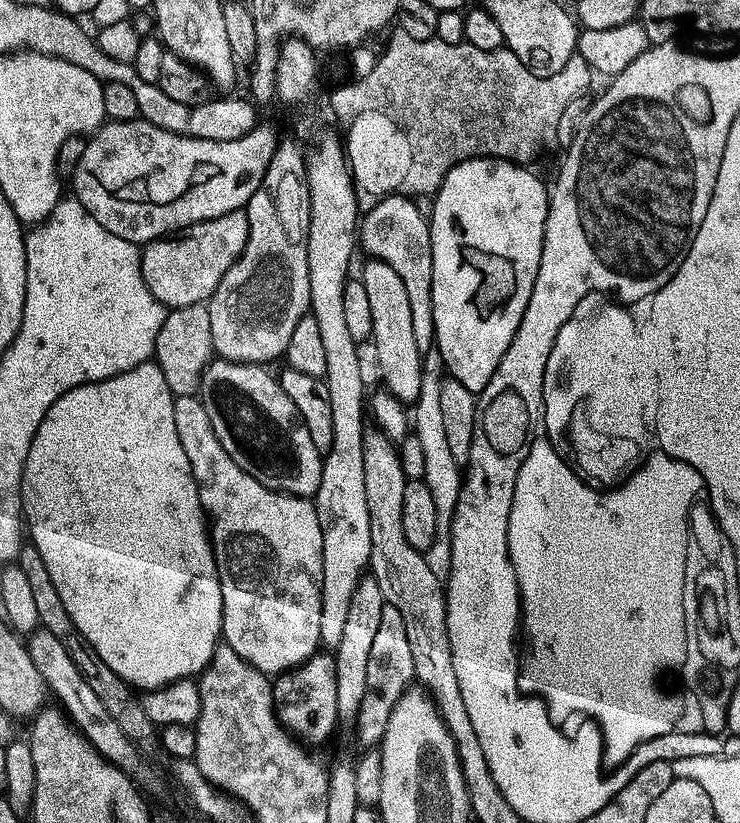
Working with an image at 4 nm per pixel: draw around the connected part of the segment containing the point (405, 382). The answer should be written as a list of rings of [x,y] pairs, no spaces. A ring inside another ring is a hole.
[[[380,260],[367,261],[360,274],[373,311],[373,341],[378,344],[378,362],[382,368],[385,387],[406,406],[415,405],[421,395],[423,374],[423,349],[414,333],[413,311],[410,294],[402,278],[390,266]]]

